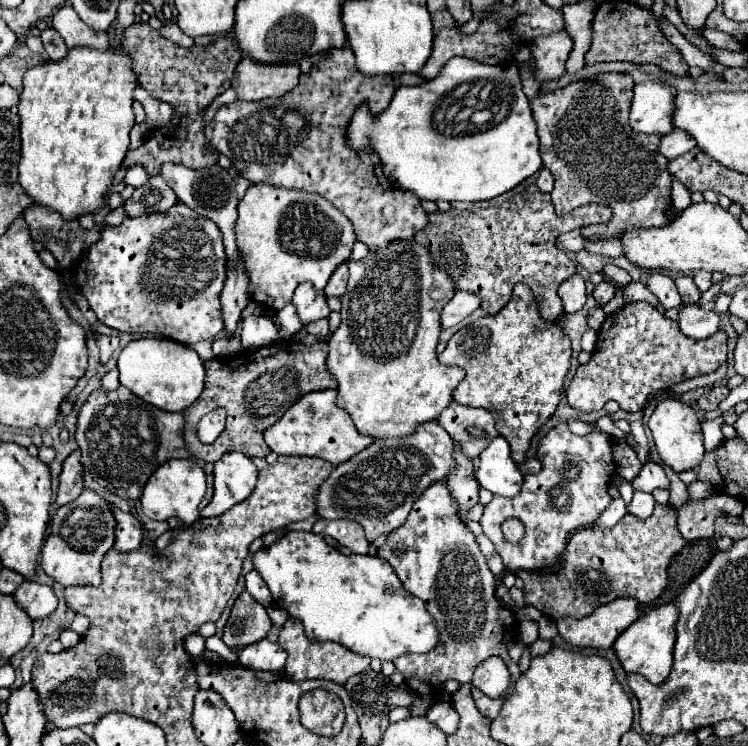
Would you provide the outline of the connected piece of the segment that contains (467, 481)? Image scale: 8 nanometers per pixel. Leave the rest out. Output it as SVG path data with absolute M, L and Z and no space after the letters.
M453 441L453 461L455 461L455 465L453 465L453 471L451 471L447 481L451 481L449 489L451 489L451 493L453 493L455 501L457 501L459 511L463 511L463 509L469 509L469 507L473 507L477 503L479 483L477 483L477 479L473 475L471 459L467 459L463 455L461 445L455 443L455 441Z

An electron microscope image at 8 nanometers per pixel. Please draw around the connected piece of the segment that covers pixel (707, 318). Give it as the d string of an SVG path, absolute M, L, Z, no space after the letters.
M681 305L677 317L679 329L691 339L703 339L719 329L719 315L699 305Z

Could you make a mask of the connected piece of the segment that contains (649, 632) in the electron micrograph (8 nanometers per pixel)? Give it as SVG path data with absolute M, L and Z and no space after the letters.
M673 603L659 605L647 615L639 617L635 625L627 627L623 635L619 635L619 641L615 641L613 649L617 659L621 661L625 673L639 673L649 683L659 685L667 679L671 665L673 665L673 643L675 643L675 621L677 621L677 609Z

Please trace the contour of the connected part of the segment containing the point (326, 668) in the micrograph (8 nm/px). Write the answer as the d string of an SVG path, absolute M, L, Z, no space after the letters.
M289 617L285 621L285 625L281 627L279 645L289 655L287 665L285 665L285 673L293 681L299 681L299 679L331 679L331 681L343 685L349 677L367 671L369 669L369 661L371 661L365 655L351 653L347 647L343 647L339 643L331 643L331 641L309 641L305 637L303 625L299 625L299 621L295 617Z

